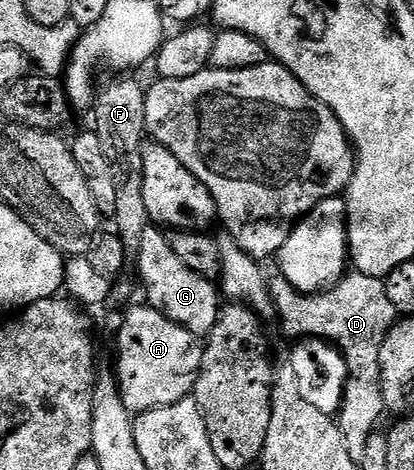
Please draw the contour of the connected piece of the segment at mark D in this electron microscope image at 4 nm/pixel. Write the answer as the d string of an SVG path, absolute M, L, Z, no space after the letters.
M348 271L326 292L298 292L282 274L269 284L271 301L275 303L277 320L292 338L315 336L327 340L338 348L347 363L347 387L337 423L343 432L347 448L353 454L361 454L365 442L376 431L378 422L385 416L381 398L381 346L397 319L393 302L385 294L383 280L378 276Z

